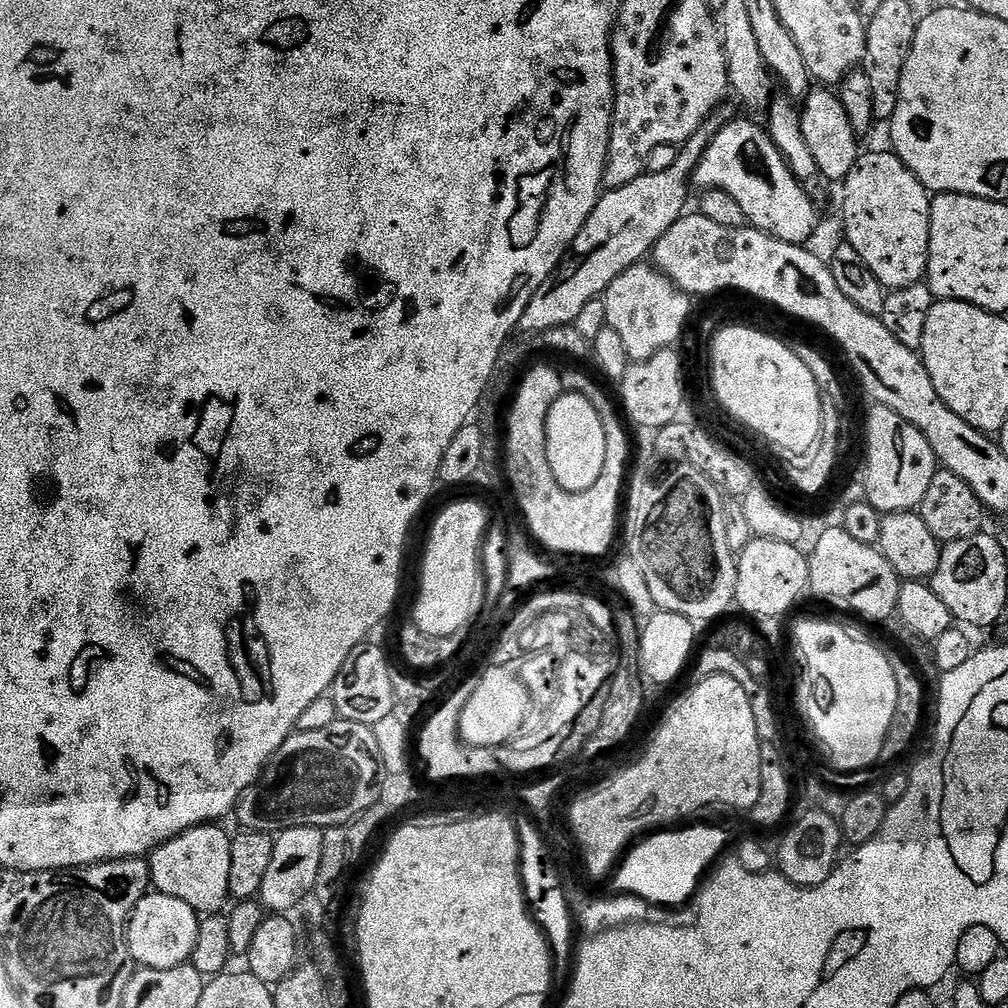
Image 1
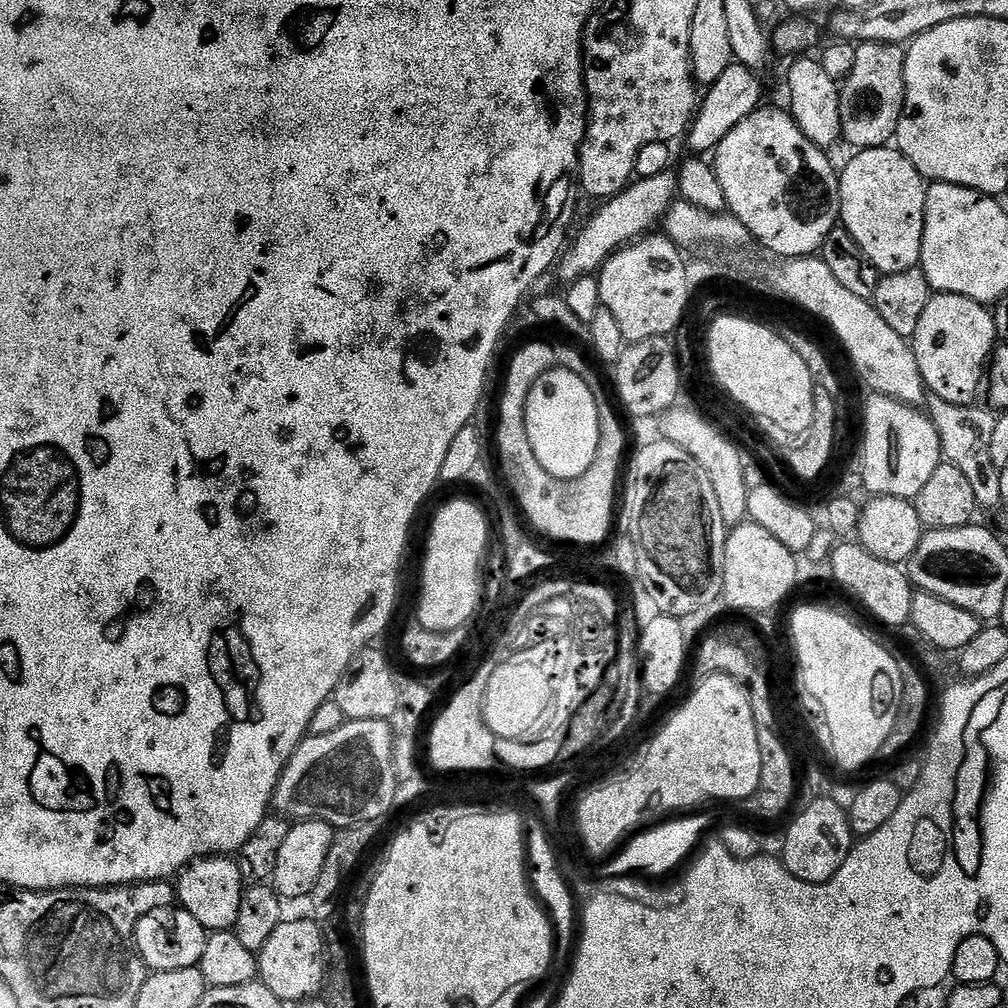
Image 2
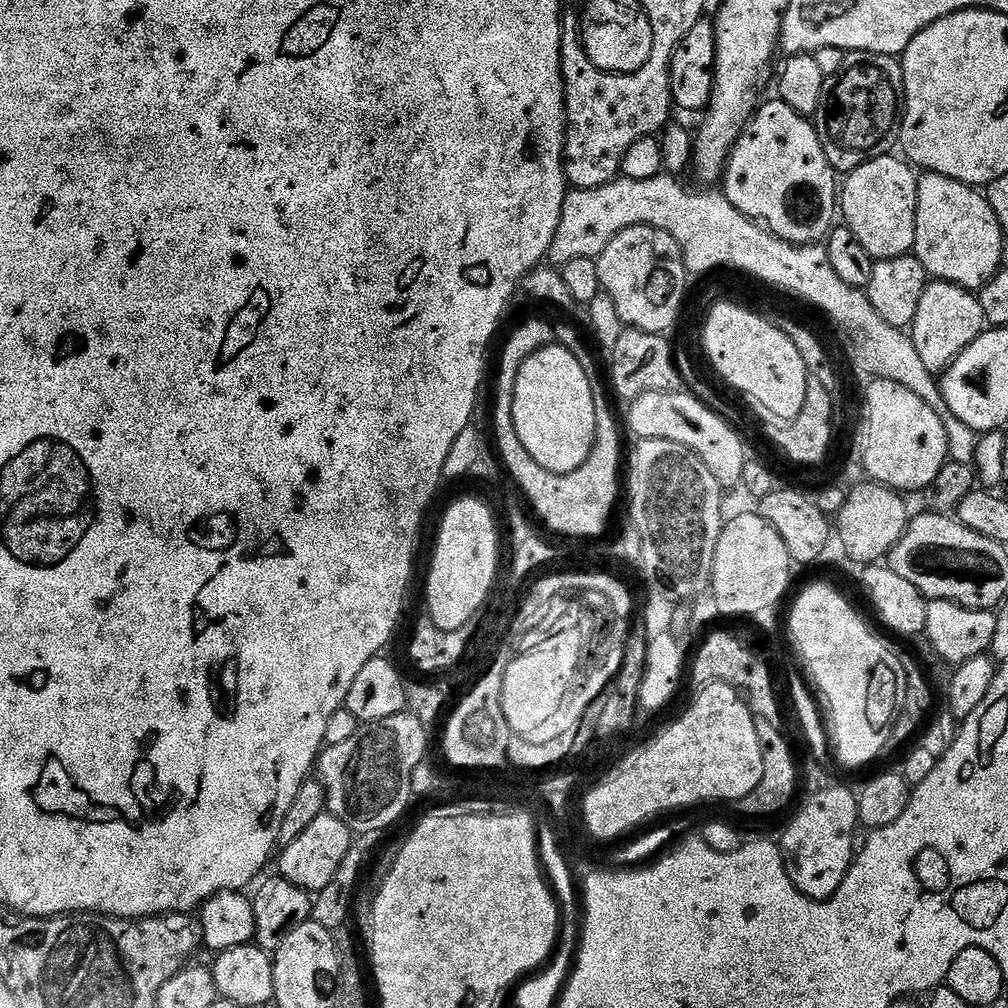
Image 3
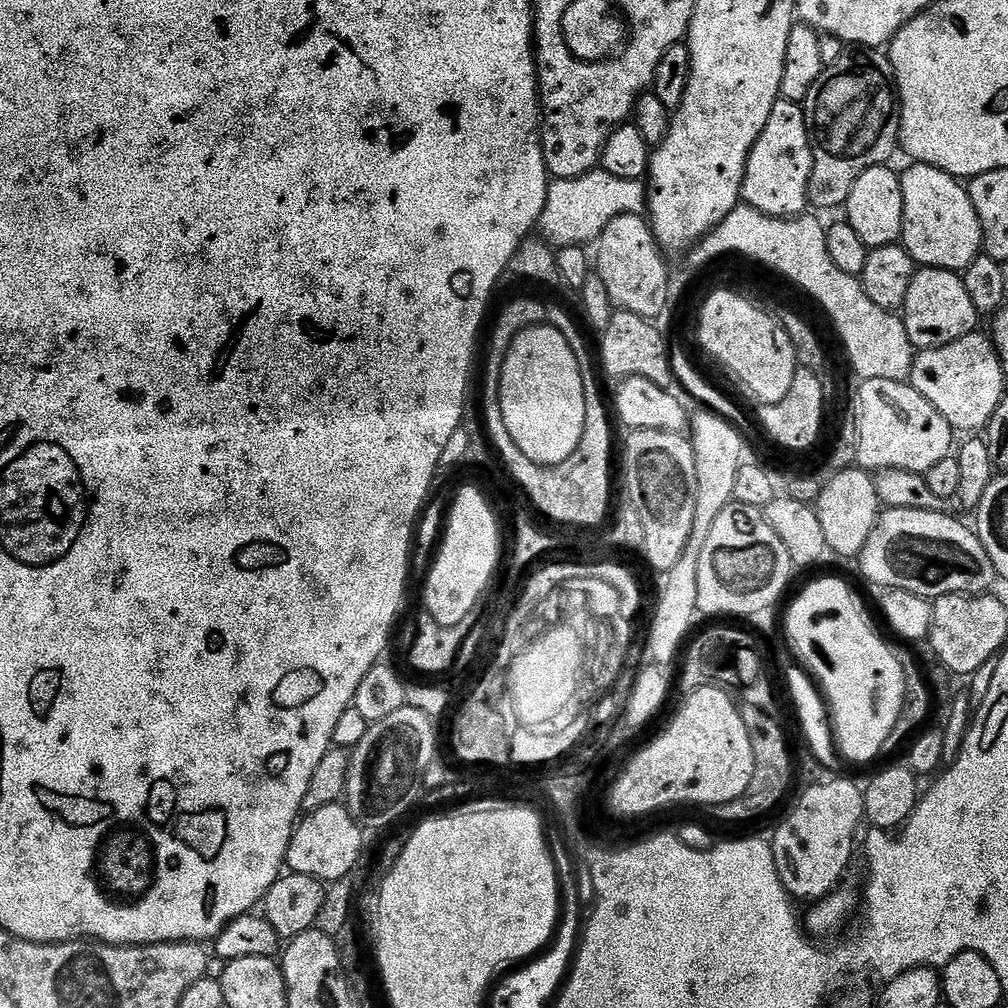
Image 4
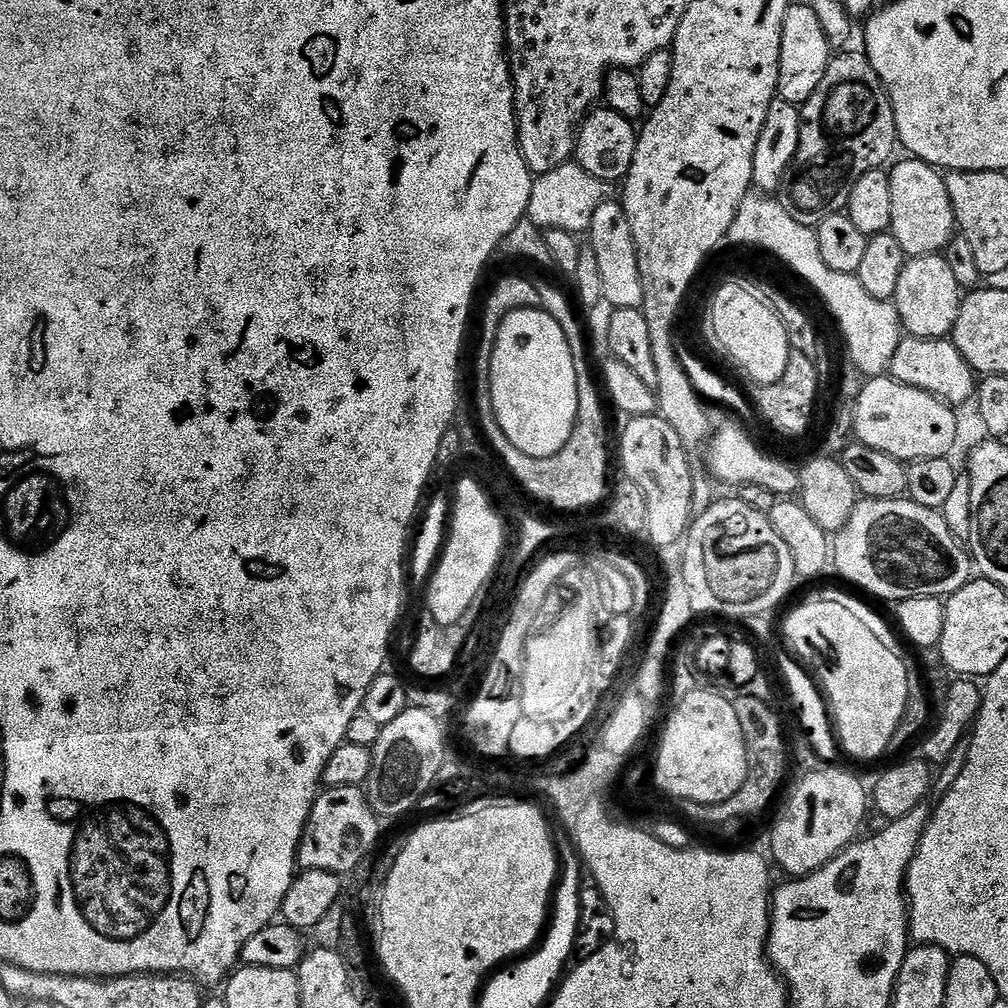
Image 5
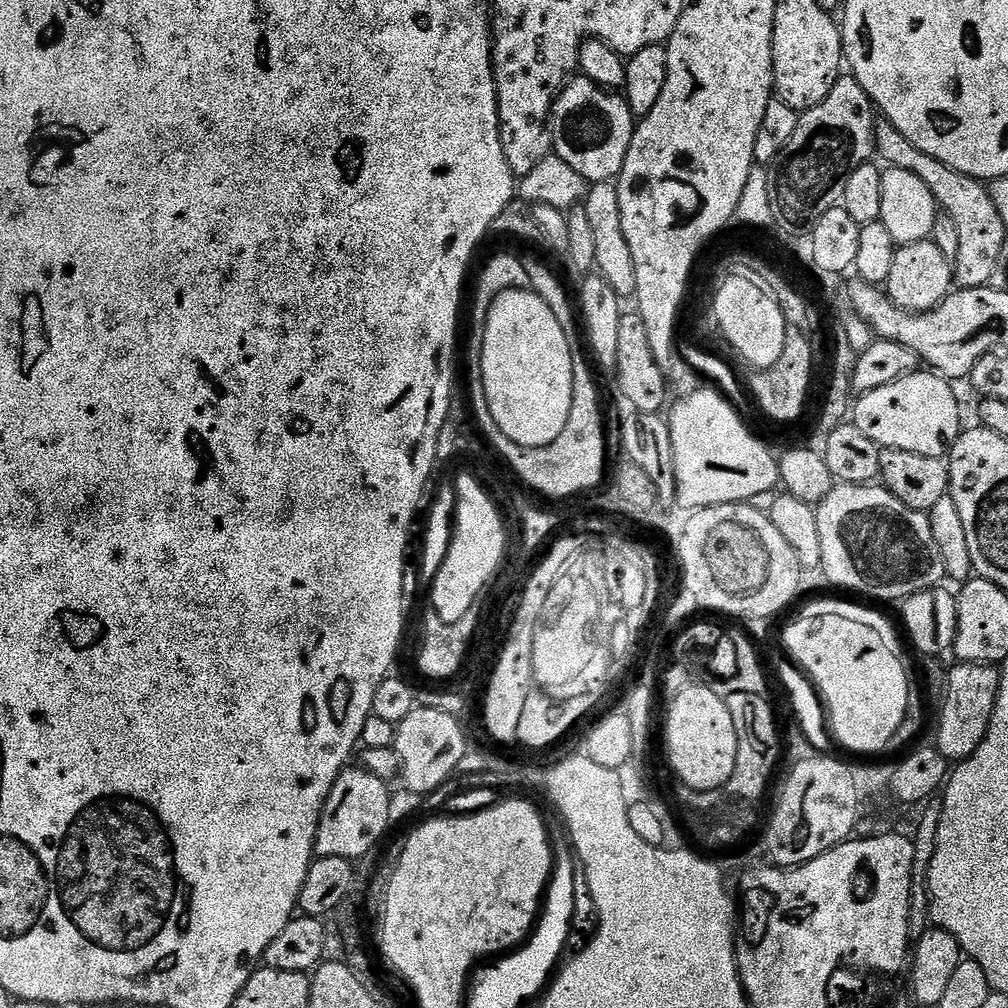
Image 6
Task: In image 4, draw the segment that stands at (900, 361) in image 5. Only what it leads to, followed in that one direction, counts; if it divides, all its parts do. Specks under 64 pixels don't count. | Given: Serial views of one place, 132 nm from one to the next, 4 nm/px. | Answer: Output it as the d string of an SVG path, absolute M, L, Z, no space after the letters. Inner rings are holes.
M971 332L966 338L958 338L958 342L941 348L925 348L912 357L912 388L918 390L957 433L976 434L979 428L980 431L987 429L994 410L998 410L998 404L1006 395L1006 370L996 353L996 345L982 332Z

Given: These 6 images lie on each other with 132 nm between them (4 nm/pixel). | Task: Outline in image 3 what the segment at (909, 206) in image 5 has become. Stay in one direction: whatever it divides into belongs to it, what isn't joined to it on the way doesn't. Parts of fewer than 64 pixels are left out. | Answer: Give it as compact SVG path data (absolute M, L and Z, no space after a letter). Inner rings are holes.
M924 172L916 181L918 206L914 254L929 277L957 284L959 288L978 290L1002 266L1006 234L990 206L987 195L971 184Z

